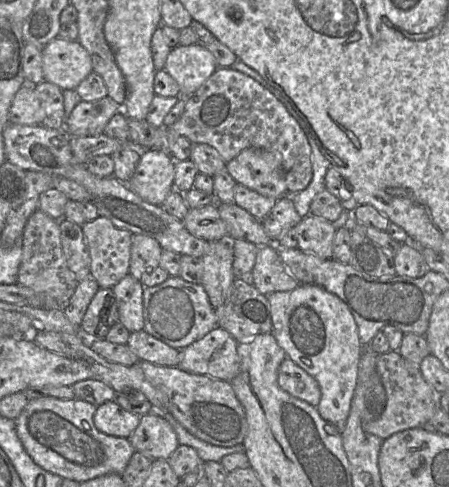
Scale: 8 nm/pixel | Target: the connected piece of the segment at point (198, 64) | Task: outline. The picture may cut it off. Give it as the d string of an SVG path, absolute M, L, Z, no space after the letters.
M197 43L171 49L164 70L177 82L180 97L189 97L216 71L217 66L213 54Z

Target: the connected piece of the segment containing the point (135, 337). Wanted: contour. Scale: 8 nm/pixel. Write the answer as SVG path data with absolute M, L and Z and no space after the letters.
M144 330L132 332L127 345L140 361L161 366L179 366L181 350L173 348Z

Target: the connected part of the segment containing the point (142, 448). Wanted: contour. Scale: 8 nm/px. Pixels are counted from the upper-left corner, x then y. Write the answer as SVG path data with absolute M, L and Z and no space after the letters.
M155 411L140 417L139 425L128 439L135 451L154 460L168 460L180 445L171 424Z

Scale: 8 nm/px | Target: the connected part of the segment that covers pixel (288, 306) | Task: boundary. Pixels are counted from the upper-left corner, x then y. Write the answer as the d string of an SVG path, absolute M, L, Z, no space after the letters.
M300 284L293 290L266 296L270 303L272 334L287 357L318 382L321 400L317 410L323 419L337 425L342 434L357 385L362 350L353 314L337 295L313 284Z

